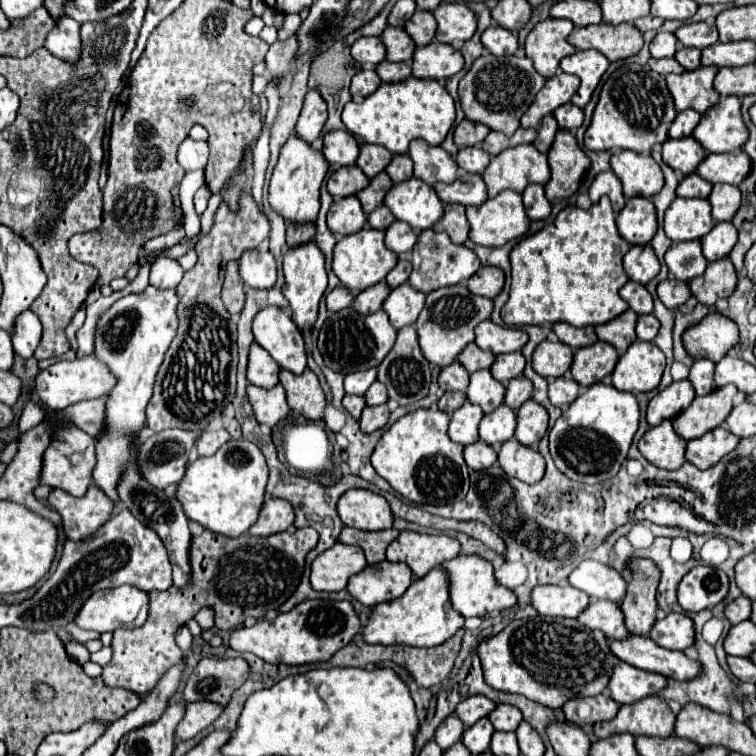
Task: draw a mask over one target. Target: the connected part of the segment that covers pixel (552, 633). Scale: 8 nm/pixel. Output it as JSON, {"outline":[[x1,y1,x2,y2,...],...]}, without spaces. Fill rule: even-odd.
{"outline":[[552,616,512,620,500,634,480,642,478,656,492,688,522,694,548,708,562,708,572,698,602,694,618,662,602,632,588,630,578,620]]}

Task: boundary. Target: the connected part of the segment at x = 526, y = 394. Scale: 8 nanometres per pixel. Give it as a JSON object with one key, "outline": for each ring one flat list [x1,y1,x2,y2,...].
{"outline":[[518,376,516,380,510,380,506,386,506,406,510,406,514,412,532,398,532,382,526,376]]}

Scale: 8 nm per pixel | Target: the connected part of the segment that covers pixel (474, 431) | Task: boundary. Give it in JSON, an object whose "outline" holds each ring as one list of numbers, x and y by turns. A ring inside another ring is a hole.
{"outline":[[464,402,462,408,458,408,454,414,452,414,452,420,450,420,450,428,448,428,448,436,458,442,458,444,472,444,472,442,478,442,480,436,478,436,478,424,482,420,484,412,472,404,472,402]]}

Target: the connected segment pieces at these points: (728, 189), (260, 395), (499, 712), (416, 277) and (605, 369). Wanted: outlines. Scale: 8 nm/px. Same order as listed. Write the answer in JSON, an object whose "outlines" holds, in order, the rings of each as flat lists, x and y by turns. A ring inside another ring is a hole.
{"outlines":[[[732,184,712,186,712,192,708,196,708,202,712,204,712,218,716,222,730,222,740,208,740,200,742,200,742,194,738,186,732,186]],[[280,384,272,390,248,386,248,398,254,408,256,420,270,428,274,428,280,420,284,420,290,414,290,408,286,402,286,392]],[[498,704,488,718,492,726,500,732,516,732,518,724,524,720,522,712,516,706,508,706,508,704]],[[426,230,426,232,420,232,420,242,416,244,416,248,412,252,412,266,414,268,412,268,408,282,416,290,430,294,432,290,466,282,480,268,480,260,476,260,476,254,470,248,452,244,444,232,436,234,434,230]],[[596,342,588,348,580,348,574,352,574,364,570,368,574,380,588,388,596,382,602,382,608,374,612,374,618,360,616,348,612,348,608,342]]]}

